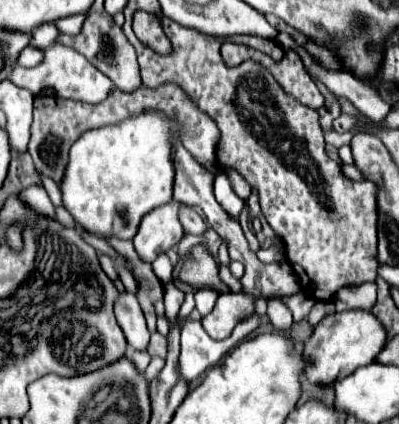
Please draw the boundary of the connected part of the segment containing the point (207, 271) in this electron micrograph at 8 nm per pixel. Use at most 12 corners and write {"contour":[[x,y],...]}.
{"contour":[[205,244],[185,256],[179,282],[227,294],[219,264]]}

